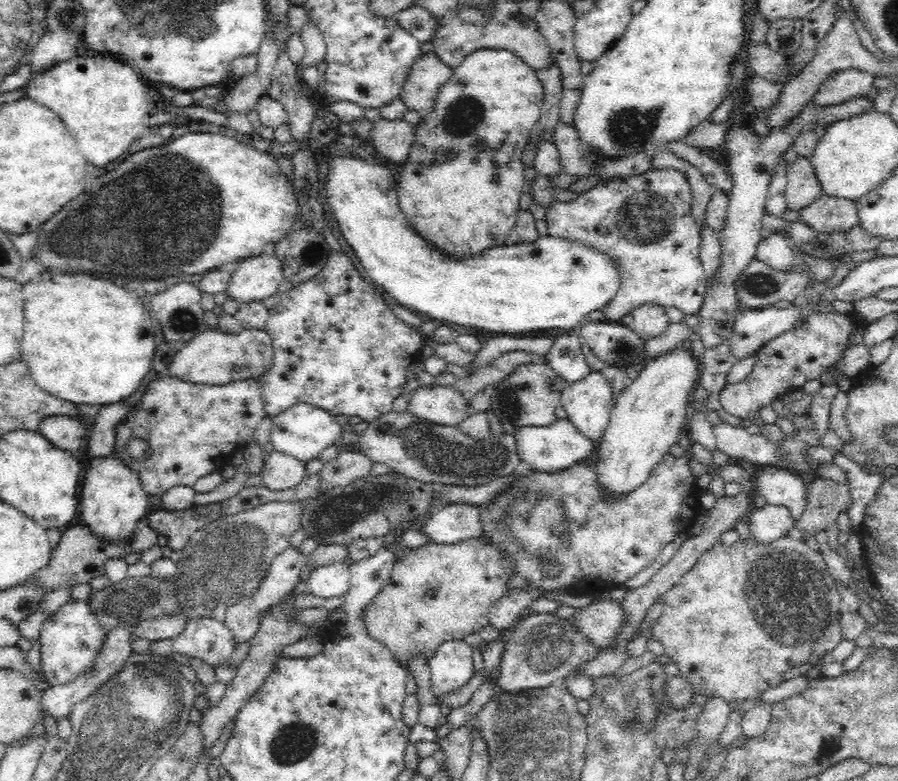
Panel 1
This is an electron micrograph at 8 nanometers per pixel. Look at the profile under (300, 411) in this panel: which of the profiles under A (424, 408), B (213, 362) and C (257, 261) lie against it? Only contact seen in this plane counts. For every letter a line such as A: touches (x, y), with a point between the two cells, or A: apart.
A: apart
B: apart
C: apart

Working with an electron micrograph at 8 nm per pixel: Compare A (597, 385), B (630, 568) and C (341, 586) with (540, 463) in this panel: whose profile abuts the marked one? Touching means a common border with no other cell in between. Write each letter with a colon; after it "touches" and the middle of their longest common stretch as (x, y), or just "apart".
A: touches (579, 431)
B: touches (563, 469)
C: apart

